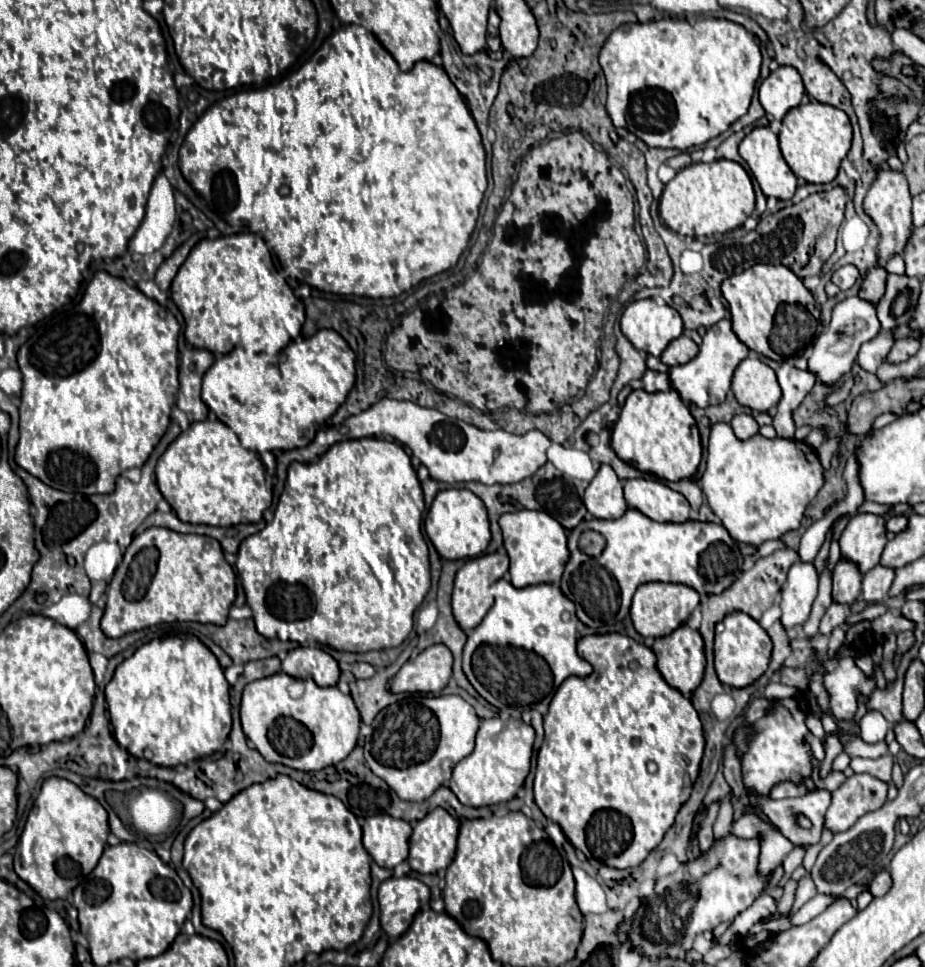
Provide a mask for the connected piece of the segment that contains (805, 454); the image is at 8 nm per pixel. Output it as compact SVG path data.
M714 424L708 442L708 460L706 470L700 478L700 488L708 500L712 512L720 518L722 526L728 534L742 544L760 546L766 540L780 538L782 534L796 530L804 516L806 506L814 500L818 490L824 484L824 470L818 460L818 454L812 446L798 440L788 438L764 438L762 434L754 434L748 440L738 440L732 432L730 424Z

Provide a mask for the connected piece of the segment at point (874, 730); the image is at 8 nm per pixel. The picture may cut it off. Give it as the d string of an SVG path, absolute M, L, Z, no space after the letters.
M866 712L866 716L860 720L860 738L866 744L876 744L886 736L888 728L890 724L880 712Z

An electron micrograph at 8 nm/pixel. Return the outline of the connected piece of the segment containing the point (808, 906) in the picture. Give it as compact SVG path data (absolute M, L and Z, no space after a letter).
M816 894L812 900L808 900L794 916L792 916L792 924L806 924L810 922L814 916L818 916L826 904L830 904L830 900L836 900L838 896L822 896L822 894Z

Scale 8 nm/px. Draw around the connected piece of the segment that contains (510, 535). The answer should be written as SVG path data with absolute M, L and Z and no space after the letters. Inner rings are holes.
M518 510L512 514L502 514L498 520L504 536L504 548L510 558L510 582L516 588L532 586L532 584L558 584L562 578L562 568L568 560L566 534L564 528L546 512L534 510Z

